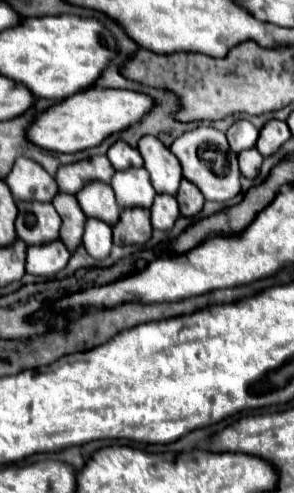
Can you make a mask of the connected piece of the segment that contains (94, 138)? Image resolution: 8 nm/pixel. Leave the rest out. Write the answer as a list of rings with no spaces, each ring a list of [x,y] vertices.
[[[90,86],[74,96],[68,96],[66,100],[54,102],[44,112],[38,112],[34,120],[26,126],[26,136],[32,144],[38,144],[44,150],[80,152],[98,146],[110,134],[136,124],[138,118],[142,118],[142,114],[146,114],[148,110],[150,98],[140,92]]]

